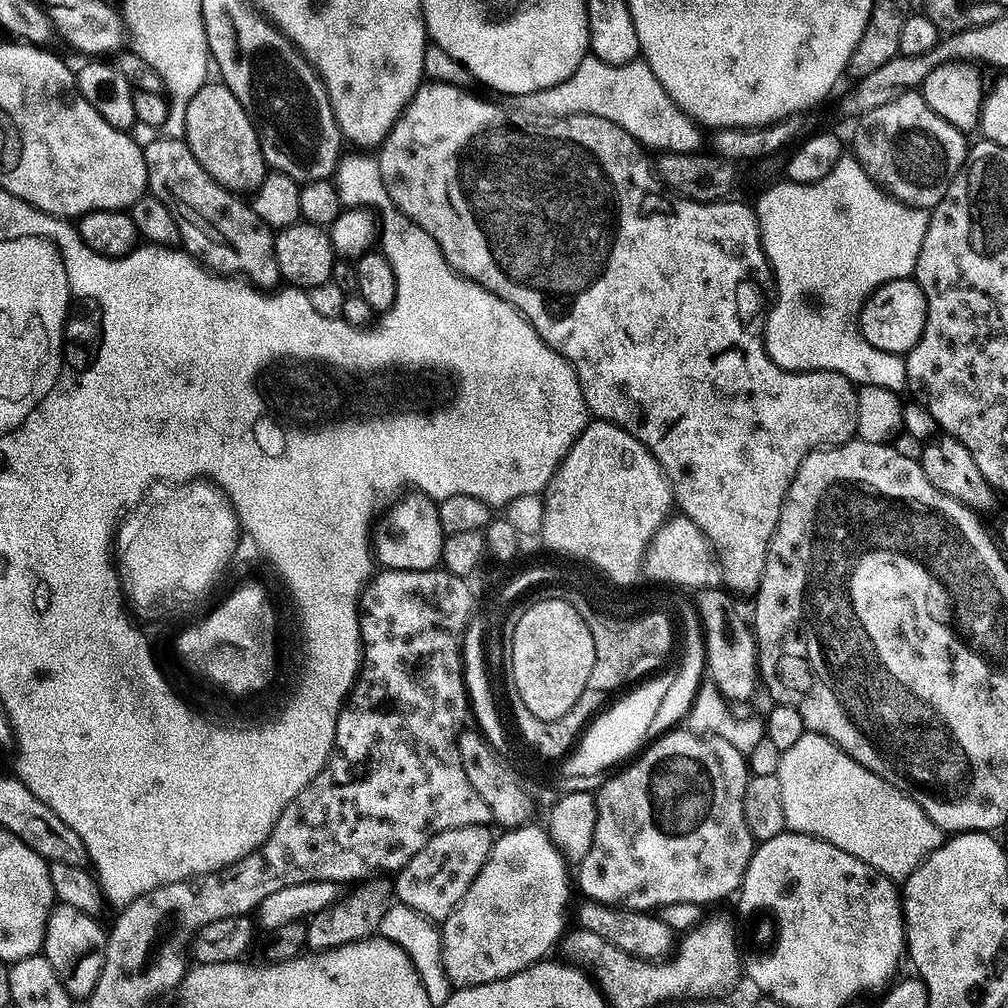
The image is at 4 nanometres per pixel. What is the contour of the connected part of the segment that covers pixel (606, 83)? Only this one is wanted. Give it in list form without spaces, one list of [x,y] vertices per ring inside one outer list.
[[[589,54],[585,56],[578,66],[578,70],[574,70],[574,74],[570,74],[570,78],[566,78],[549,88],[530,93],[526,98],[526,104],[528,104],[529,108],[527,108],[527,111],[536,118],[559,118],[562,116],[597,116],[598,118],[606,118],[606,122],[614,122],[614,126],[622,126],[622,130],[626,130],[626,134],[630,134],[648,150],[660,148],[661,153],[694,152],[701,147],[701,125],[697,124],[691,116],[685,114],[672,101],[670,94],[666,94],[662,82],[658,82],[658,78],[654,78],[650,66],[643,62],[607,64],[599,60],[597,56]]]

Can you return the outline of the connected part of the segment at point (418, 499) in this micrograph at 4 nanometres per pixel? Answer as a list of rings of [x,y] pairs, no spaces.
[[[408,494],[392,506],[394,508],[384,533],[380,537],[377,535],[374,540],[375,559],[379,563],[381,560],[385,569],[430,570],[440,564],[445,534],[442,530],[442,522],[438,522],[436,505],[437,501],[429,500],[423,494]]]

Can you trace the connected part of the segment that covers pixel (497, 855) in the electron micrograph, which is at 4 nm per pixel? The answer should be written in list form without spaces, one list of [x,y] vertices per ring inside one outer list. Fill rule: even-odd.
[[[529,822],[520,828],[507,829],[500,835],[495,837],[478,878],[470,882],[470,890],[466,890],[464,897],[442,924],[444,969],[453,985],[461,988],[501,980],[531,964],[537,964],[551,953],[548,951],[555,944],[557,947],[561,943],[566,932],[564,915],[568,912],[569,865],[563,852],[549,836],[548,828],[539,828],[536,822]]]

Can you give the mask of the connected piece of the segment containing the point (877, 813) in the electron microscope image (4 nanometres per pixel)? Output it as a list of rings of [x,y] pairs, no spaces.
[[[805,731],[804,736],[798,738],[794,746],[790,746],[790,750],[783,752],[780,757],[780,768],[775,776],[782,782],[782,810],[786,810],[785,829],[822,838],[830,842],[830,846],[838,846],[838,850],[846,850],[846,854],[871,864],[874,870],[883,872],[893,882],[907,880],[908,875],[925,858],[924,832],[920,829],[926,824],[925,817],[914,810],[904,792],[890,782],[880,780],[871,774],[856,776],[857,769],[852,766],[844,768],[844,764],[846,765],[844,751],[817,732]]]

